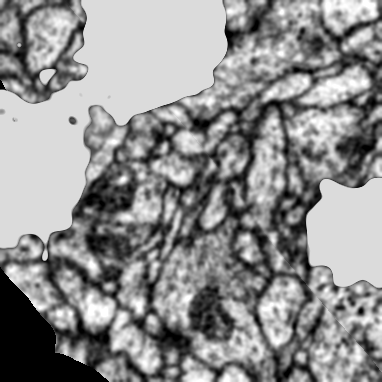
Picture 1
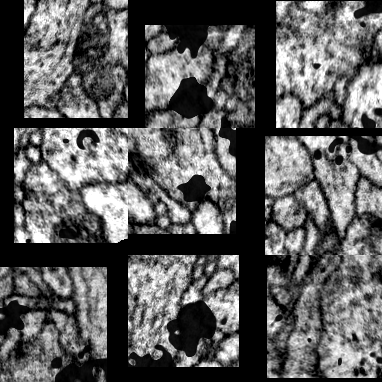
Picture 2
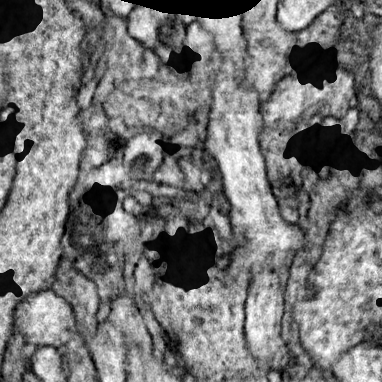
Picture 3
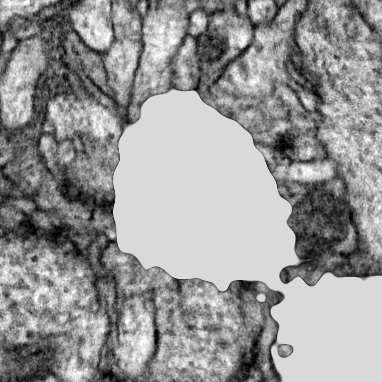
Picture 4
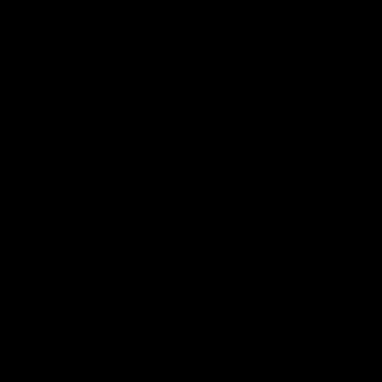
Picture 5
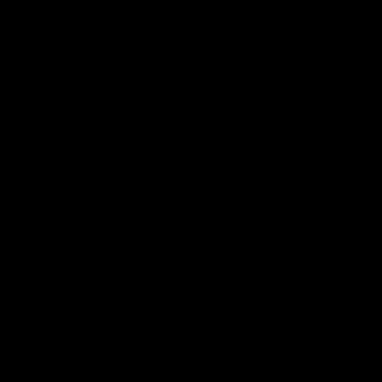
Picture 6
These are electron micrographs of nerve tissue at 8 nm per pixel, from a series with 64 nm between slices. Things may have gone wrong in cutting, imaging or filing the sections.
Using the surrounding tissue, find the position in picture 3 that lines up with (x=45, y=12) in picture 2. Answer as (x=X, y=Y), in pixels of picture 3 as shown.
(x=28, y=177)

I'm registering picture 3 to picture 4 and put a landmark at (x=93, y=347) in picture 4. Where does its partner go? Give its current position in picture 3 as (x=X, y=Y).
(x=308, y=332)

